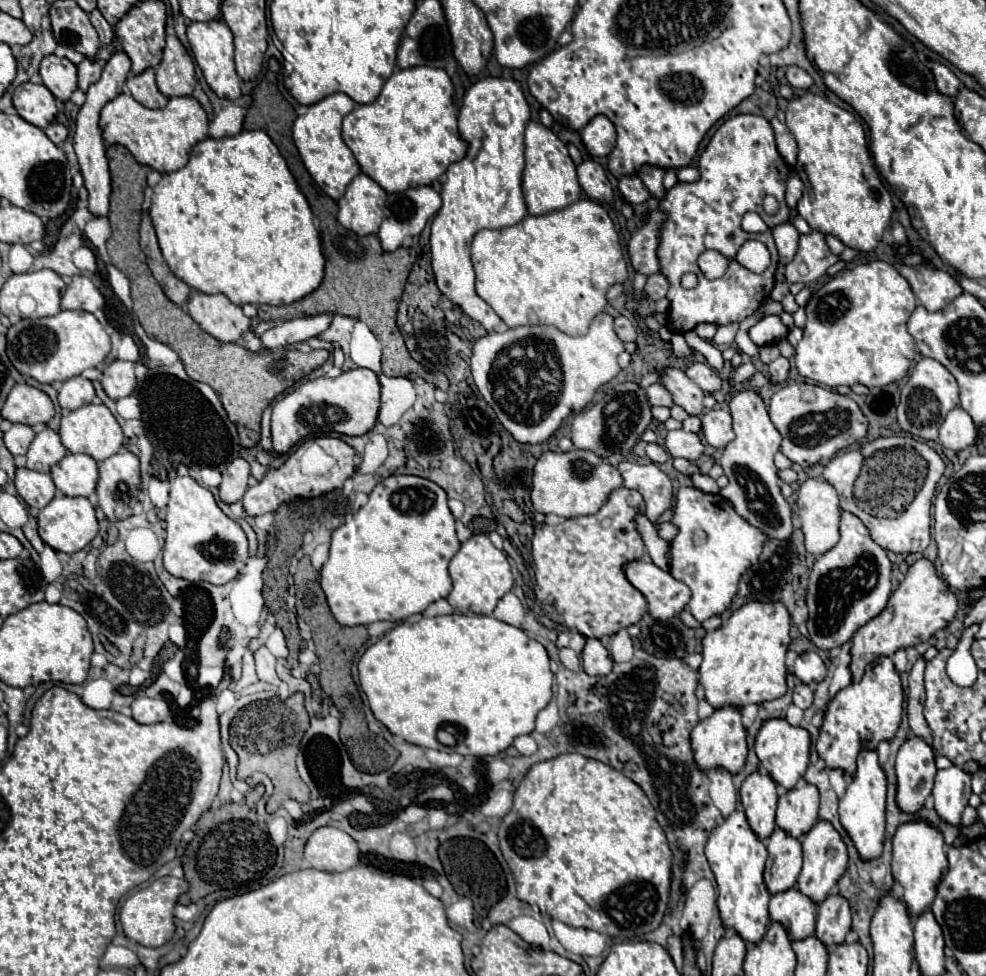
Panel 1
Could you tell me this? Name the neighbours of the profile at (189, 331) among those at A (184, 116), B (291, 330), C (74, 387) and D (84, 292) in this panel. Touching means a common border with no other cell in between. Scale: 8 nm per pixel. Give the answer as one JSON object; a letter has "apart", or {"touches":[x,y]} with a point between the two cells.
{"A":{"touches":[131,153]},"B":{"touches":[276,348]},"C":"apart","D":"apart"}

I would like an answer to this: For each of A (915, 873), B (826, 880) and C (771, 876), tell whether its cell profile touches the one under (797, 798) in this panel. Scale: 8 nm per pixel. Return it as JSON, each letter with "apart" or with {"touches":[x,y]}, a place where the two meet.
{"A":"apart","B":{"touches":[809,830]},"C":{"touches":[788,833]}}

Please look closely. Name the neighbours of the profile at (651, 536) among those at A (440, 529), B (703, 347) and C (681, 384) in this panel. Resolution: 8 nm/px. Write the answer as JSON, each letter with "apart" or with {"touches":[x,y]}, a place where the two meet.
{"A":"apart","B":"apart","C":"apart"}

